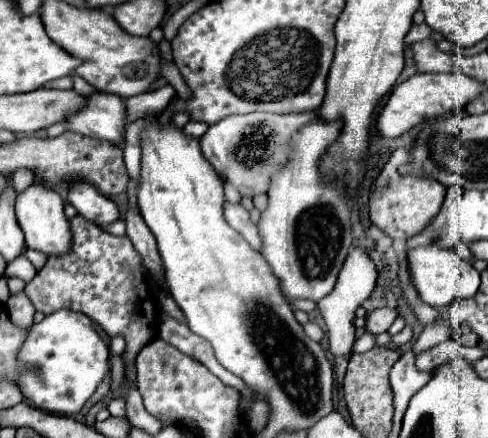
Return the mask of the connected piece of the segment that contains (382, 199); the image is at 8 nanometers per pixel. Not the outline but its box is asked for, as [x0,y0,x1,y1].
[370,149,446,239]

